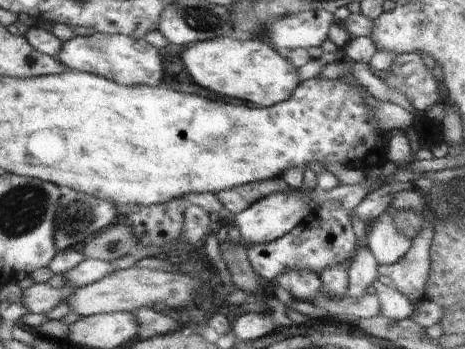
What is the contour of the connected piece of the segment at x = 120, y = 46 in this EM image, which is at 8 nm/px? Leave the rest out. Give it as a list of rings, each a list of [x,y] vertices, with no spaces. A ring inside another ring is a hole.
[[[95,33],[89,37],[73,37],[62,43],[57,59],[65,67],[96,74],[121,86],[159,86],[164,78],[163,61],[159,51],[144,39],[132,39],[122,34]]]

